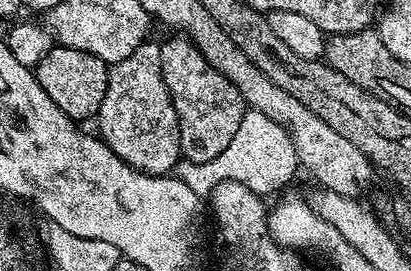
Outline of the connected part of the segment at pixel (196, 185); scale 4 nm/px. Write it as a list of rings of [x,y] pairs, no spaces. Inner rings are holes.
[[[248,111],[244,114],[234,139],[230,139],[222,155],[210,159],[210,163],[181,160],[174,173],[182,183],[186,183],[186,187],[190,187],[190,191],[194,191],[202,199],[207,198],[217,185],[222,185],[225,181],[236,181],[248,186],[250,191],[269,195],[275,189],[282,188],[298,173],[298,162],[291,133],[283,125],[274,123],[274,119],[266,119],[266,115]]]

